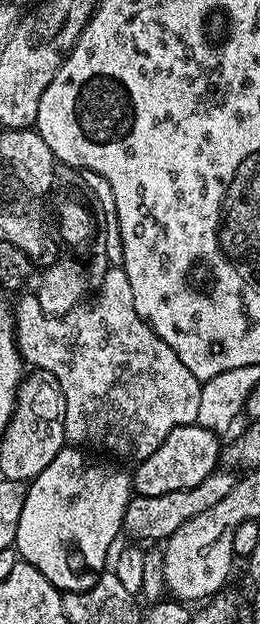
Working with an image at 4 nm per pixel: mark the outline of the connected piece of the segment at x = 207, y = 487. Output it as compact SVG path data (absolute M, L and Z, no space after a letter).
M216 469L210 473L206 479L195 488L185 491L173 491L163 496L132 496L129 507L126 508L126 517L123 520L122 532L124 536L129 536L133 541L144 543L143 541L165 541L171 537L172 533L179 530L189 519L195 518L202 511L207 511L209 507L219 503L221 499L229 495L229 491L235 485L236 474L231 474L230 470Z

